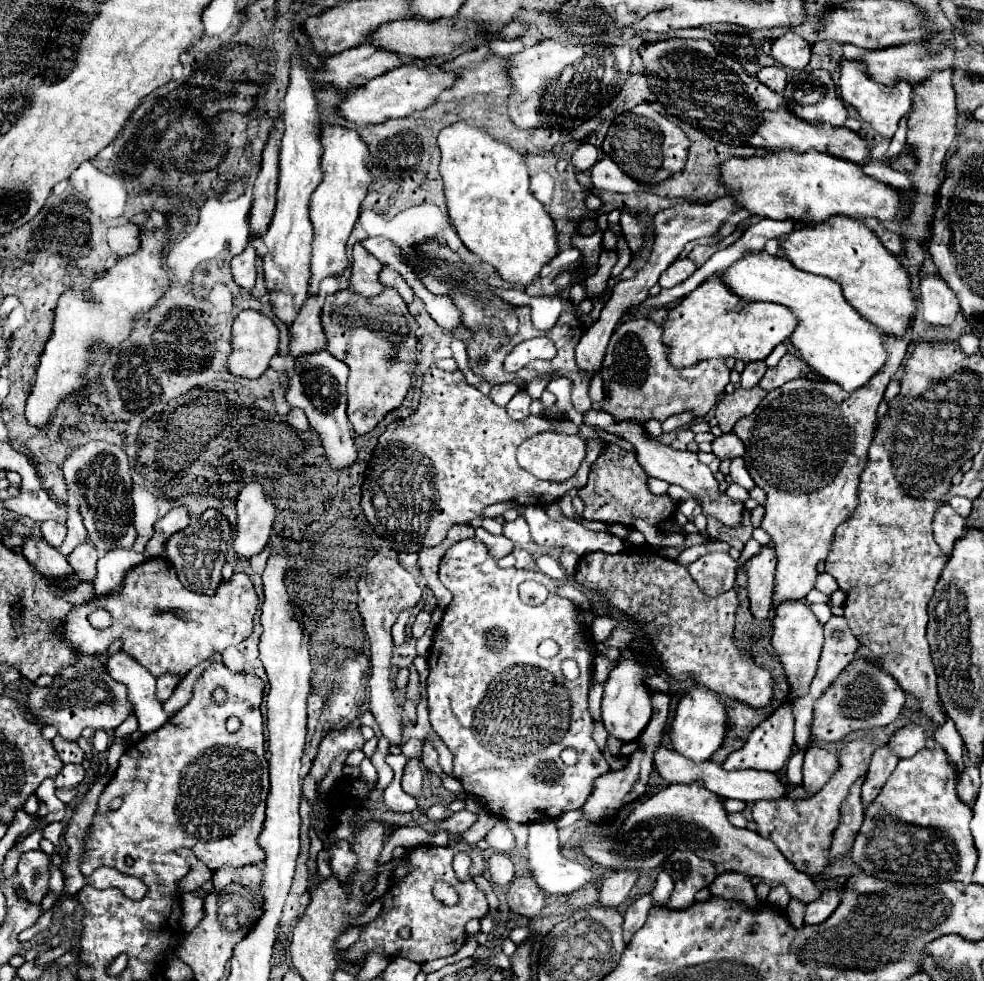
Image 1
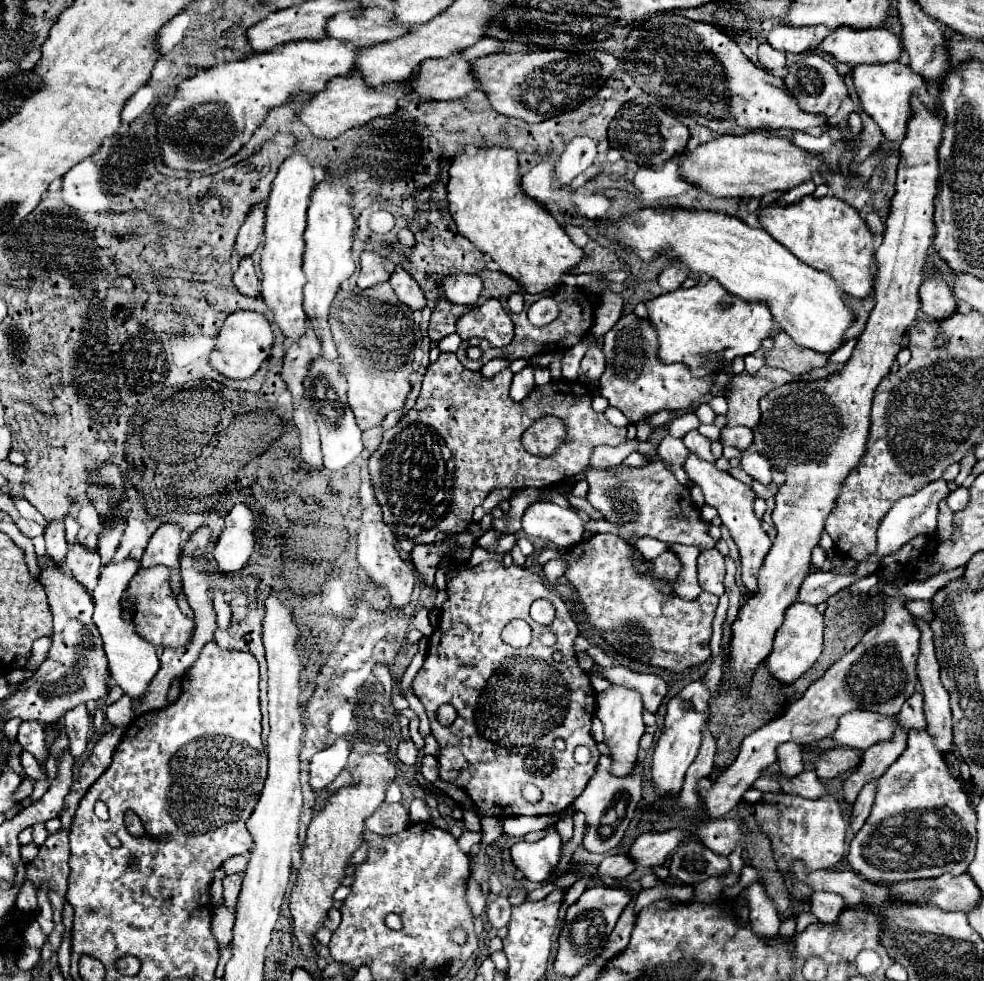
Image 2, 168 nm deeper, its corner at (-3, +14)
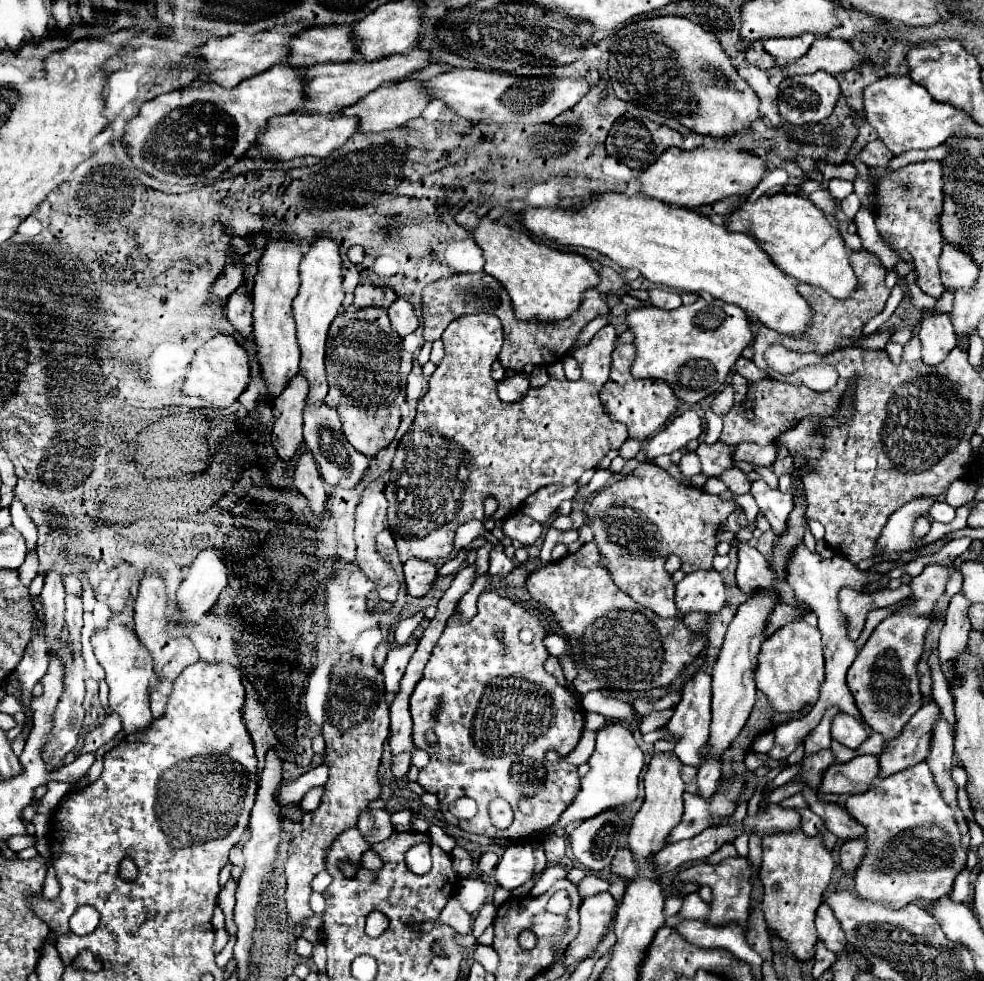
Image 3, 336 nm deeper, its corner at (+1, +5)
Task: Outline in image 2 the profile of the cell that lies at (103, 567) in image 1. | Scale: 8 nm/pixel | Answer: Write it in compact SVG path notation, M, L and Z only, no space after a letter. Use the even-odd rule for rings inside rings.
M124 558L120 562L112 560L106 566L102 566L100 578L98 578L98 586L92 592L94 596L94 624L100 630L100 636L104 640L104 650L108 656L108 666L112 672L112 678L116 680L116 684L124 690L124 694L128 694L132 700L142 700L144 694L148 692L148 686L152 682L152 678L156 676L158 668L160 668L160 660L156 656L156 648L142 640L136 632L134 626L122 620L122 596L128 588L128 582L132 580L132 576L136 574L136 570L140 568L140 562L134 558Z

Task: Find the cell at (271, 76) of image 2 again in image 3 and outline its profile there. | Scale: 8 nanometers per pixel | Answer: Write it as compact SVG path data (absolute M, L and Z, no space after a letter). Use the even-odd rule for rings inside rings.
M282 63L274 65L272 69L258 73L234 89L218 87L216 83L202 83L192 81L186 87L180 87L176 91L164 93L140 107L140 113L126 123L126 131L122 137L124 149L130 151L132 163L144 171L146 175L162 181L162 183L178 183L178 185L192 185L204 179L216 179L220 177L230 165L234 165L248 147L254 145L256 135L262 131L266 121L272 115L286 115L304 103L302 95L302 73L304 67L286 67Z

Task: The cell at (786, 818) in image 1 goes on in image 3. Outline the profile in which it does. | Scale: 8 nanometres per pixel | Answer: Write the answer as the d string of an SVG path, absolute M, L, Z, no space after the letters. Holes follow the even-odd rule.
M800 829L790 835L768 835L762 839L760 881L764 887L762 911L768 929L786 943L796 961L806 963L816 955L816 909L822 905L824 891L830 885L834 869L832 853L822 845L820 837L806 837Z

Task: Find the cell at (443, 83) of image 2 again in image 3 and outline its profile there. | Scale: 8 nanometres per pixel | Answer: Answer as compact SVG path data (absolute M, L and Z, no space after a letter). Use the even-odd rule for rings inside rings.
M400 81L392 85L382 85L370 91L358 103L342 109L342 115L356 117L360 133L382 133L382 131L390 131L404 125L408 119L416 119L424 111L426 105L428 105L428 99L418 81Z

